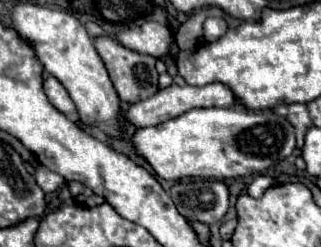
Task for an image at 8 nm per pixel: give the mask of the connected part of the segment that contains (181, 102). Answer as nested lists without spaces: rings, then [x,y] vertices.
[[[211,83],[211,85],[205,85],[205,87],[191,87],[191,85],[169,85],[167,89],[159,91],[157,95],[145,99],[145,101],[139,101],[139,103],[133,103],[131,107],[127,107],[123,111],[125,119],[137,127],[149,127],[149,125],[155,125],[155,123],[163,123],[167,119],[173,119],[175,115],[183,115],[191,109],[197,109],[197,107],[233,107],[235,105],[235,99],[231,95],[231,91],[221,85],[221,83]]]

